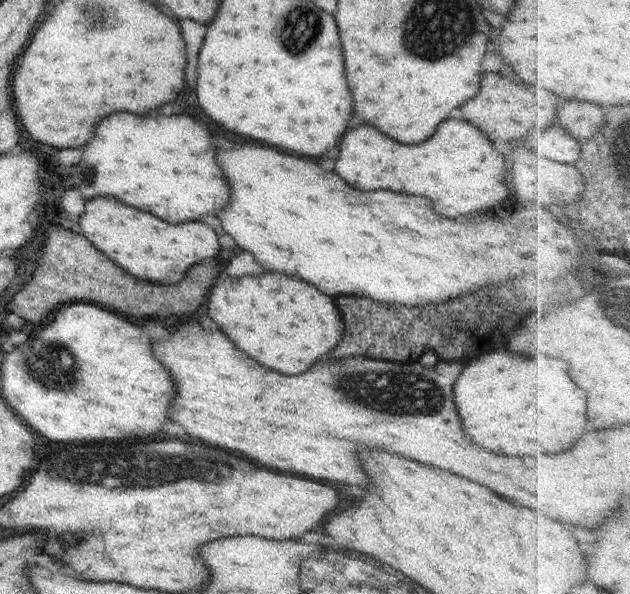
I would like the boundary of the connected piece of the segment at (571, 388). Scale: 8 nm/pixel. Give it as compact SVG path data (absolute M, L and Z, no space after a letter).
M506 350L480 354L456 380L454 404L466 436L494 454L560 454L590 428L588 392L572 380L566 360L518 358Z

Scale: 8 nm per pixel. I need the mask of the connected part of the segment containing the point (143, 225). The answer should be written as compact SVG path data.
M114 198L88 200L86 214L80 216L80 230L128 274L152 284L176 284L192 264L198 264L202 258L214 258L220 252L216 232L210 226L202 222L168 224Z

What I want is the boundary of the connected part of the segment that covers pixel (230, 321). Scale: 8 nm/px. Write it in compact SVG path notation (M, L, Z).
M266 270L258 276L248 276L248 278L228 276L224 282L220 282L220 286L214 286L210 290L208 316L218 324L218 328L224 334L228 334L228 338L242 352L246 352L258 364L290 376L306 372L312 366L312 362L316 362L320 356L330 352L342 340L344 334L344 320L330 296L322 294L318 288L314 288L308 282L302 282L300 278L286 276L274 270Z

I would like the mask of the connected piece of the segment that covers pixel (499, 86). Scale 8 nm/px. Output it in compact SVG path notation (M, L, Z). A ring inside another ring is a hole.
M486 72L480 82L478 94L460 106L462 120L478 126L490 140L512 140L528 132L546 132L558 120L558 96L546 90L526 90L512 84L508 78L494 72Z

